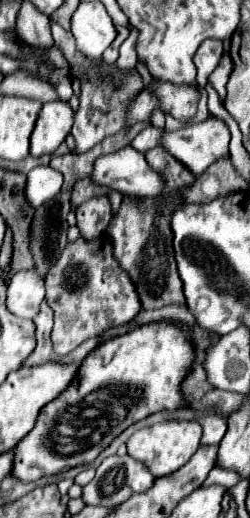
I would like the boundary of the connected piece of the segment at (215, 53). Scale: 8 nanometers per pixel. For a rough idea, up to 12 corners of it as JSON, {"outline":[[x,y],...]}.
{"outline":[[206,40],[194,62],[198,86],[204,88],[208,76],[222,58],[222,42]]}

